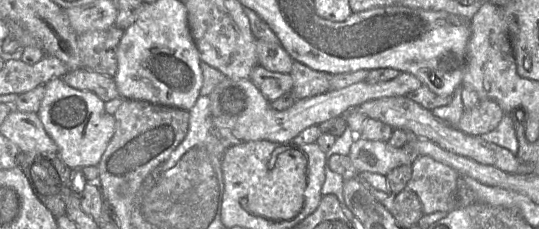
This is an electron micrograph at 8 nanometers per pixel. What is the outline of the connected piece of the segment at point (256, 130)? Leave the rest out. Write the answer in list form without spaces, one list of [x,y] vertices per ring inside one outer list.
[[[401,72],[392,80],[375,84],[360,81],[338,90],[315,95],[310,98],[298,99],[288,109],[278,111],[270,106],[255,84],[248,79],[231,79],[226,77],[208,95],[211,114],[223,118],[233,135],[242,142],[268,140],[276,143],[290,143],[304,129],[327,121],[331,118],[345,116],[351,109],[356,109],[364,102],[396,96],[406,96],[422,86],[422,82],[413,74]]]

